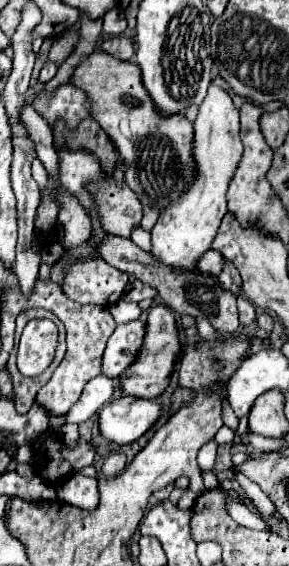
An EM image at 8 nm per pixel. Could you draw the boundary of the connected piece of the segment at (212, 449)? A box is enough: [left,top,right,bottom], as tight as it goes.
[199,440,217,472]

